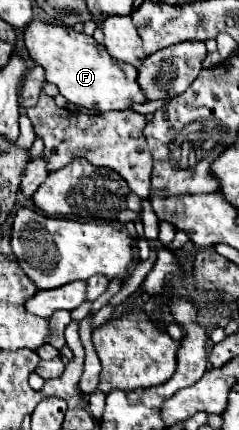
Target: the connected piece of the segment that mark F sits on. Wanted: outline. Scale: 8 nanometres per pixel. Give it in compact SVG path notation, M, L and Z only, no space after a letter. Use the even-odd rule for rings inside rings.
M31 21L25 27L25 47L29 57L45 69L45 81L53 83L69 103L105 113L113 109L129 109L133 103L145 101L143 91L137 85L137 69L109 57L103 45L81 31Z

